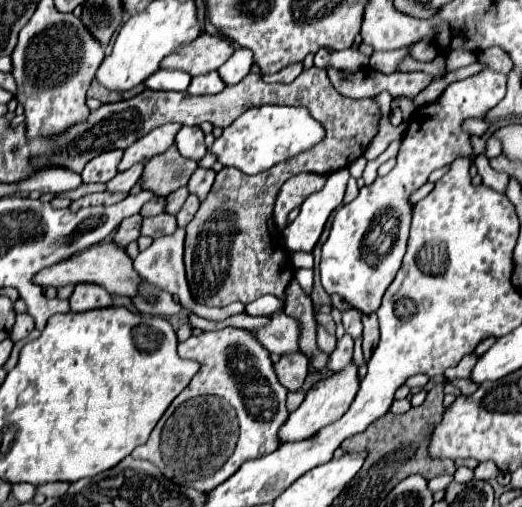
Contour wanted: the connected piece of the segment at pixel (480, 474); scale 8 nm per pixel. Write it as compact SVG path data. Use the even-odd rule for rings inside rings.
M493 461L481 462L474 469L474 475L477 480L487 481L496 478L499 474L500 471Z

